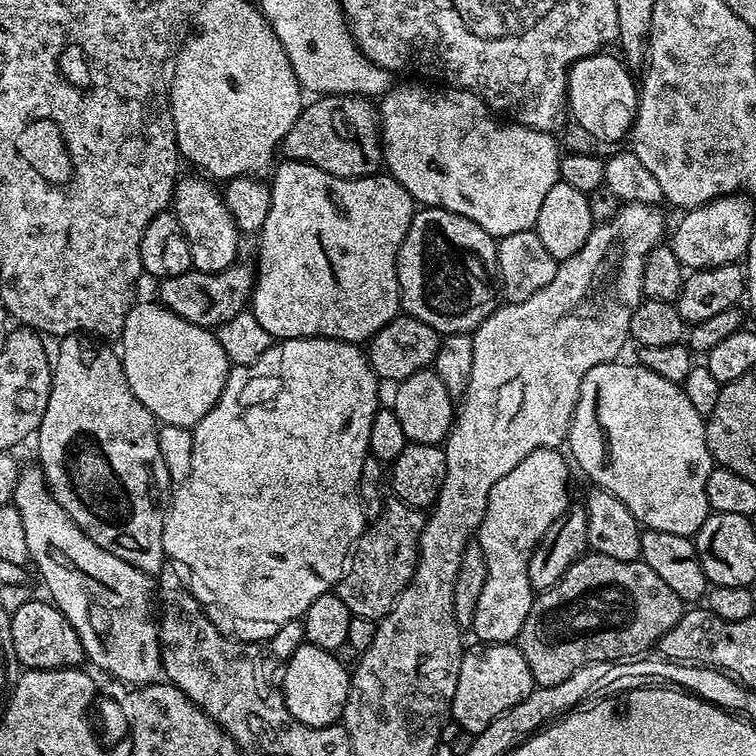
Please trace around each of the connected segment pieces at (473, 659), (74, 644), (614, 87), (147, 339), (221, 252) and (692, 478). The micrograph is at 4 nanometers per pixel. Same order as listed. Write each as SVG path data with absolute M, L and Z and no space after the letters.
M473 643L473 648L463 653L458 670L458 686L454 690L451 719L458 722L461 730L470 733L481 732L494 722L506 710L518 706L522 698L526 698L533 690L530 666L526 666L526 658L522 658L519 647L515 643L486 644Z
M30 598L26 606L10 613L7 635L12 635L12 652L28 670L37 668L80 668L85 663L84 647L60 609L47 599Z
M599 52L578 59L568 70L568 94L566 102L573 121L587 133L606 141L619 143L631 131L639 107L638 88L629 75L626 64L617 56Z
M159 302L140 303L133 303L118 337L118 355L124 362L126 382L134 398L138 398L138 402L142 402L160 424L193 429L222 394L230 367L226 350L222 350L215 331L186 322L186 318L180 318Z
M192 176L177 181L173 189L172 210L179 218L187 245L190 246L192 268L202 273L218 273L237 261L240 231L228 213L223 195L205 177Z
M613 362L602 366L594 366L594 370L590 370L590 374L586 374L586 378L582 378L578 402L576 408L572 411L572 425L568 428L567 451L570 456L570 451L572 451L573 457L571 456L571 459L574 464L574 459L576 459L577 466L592 479L591 483L597 488L605 488L610 494L614 494L614 498L622 501L626 506L626 510L630 510L630 514L634 514L634 518L639 520L645 529L653 532L665 532L666 534L678 534L689 538L695 537L697 530L702 526L702 522L706 522L706 518L710 515L708 499L706 498L706 478L710 478L714 461L704 437L705 417L700 416L698 410L694 410L694 406L690 406L690 398L686 398L681 385L654 374L654 370L646 370L640 367L639 363L620 363Z

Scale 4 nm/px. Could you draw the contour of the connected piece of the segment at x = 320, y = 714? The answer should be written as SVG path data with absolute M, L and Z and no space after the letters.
M307 642L292 651L292 656L282 668L282 691L286 706L295 720L311 728L324 728L343 717L348 701L350 672L349 669L344 669L340 658L339 655L315 648Z

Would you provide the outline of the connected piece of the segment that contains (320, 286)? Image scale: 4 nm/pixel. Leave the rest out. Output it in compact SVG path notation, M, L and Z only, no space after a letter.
M284 160L281 165L280 169L277 167L271 173L273 176L272 180L270 179L272 189L270 214L266 214L266 222L258 233L260 253L256 256L256 264L254 263L254 287L250 310L254 314L254 318L258 318L258 326L262 326L262 330L266 330L266 334L270 334L277 341L305 340L308 336L324 336L327 340L345 340L348 344L363 345L371 340L374 334L378 334L378 330L382 330L382 326L389 324L401 311L396 259L398 250L410 230L410 222L414 215L413 198L402 185L388 174L357 176L354 180L347 180L341 176L326 174L326 170L318 170L318 166L310 166L297 160Z

